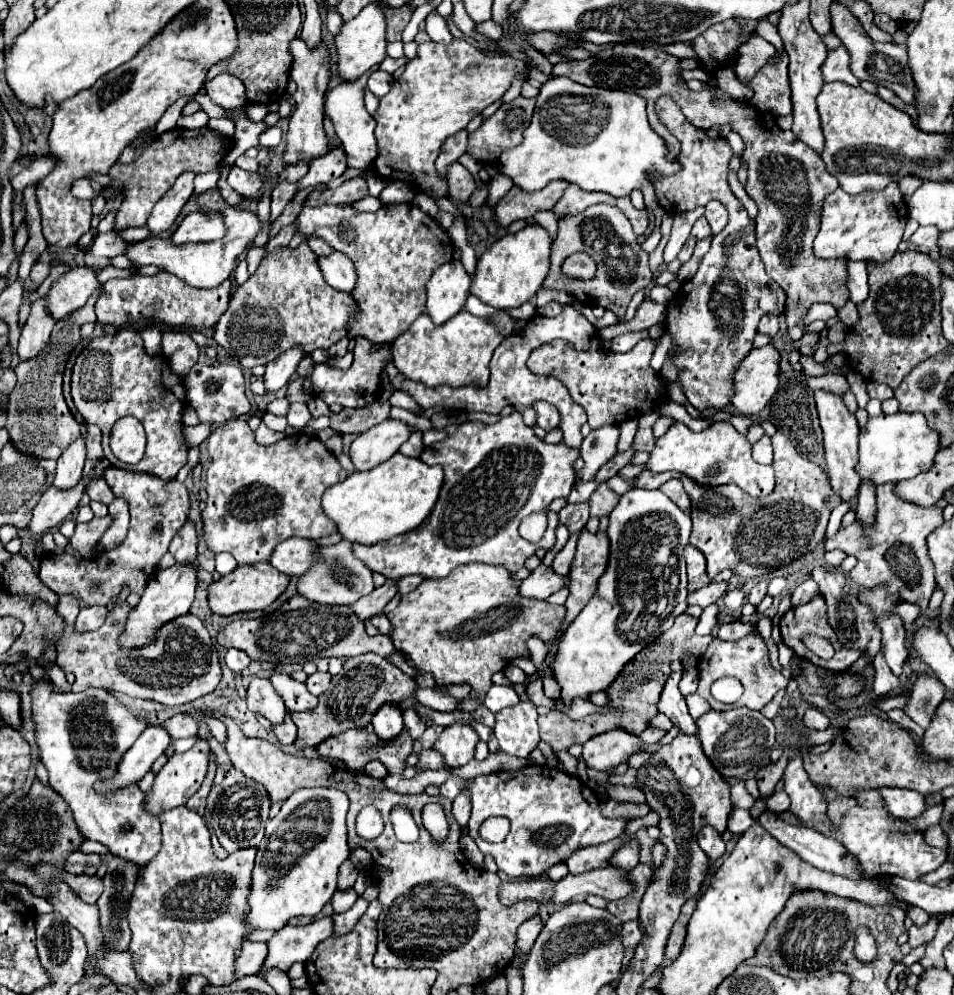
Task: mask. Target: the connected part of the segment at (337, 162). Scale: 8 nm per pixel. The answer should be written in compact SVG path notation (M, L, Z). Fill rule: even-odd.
M334 148L332 152L328 152L326 156L314 160L314 162L310 164L308 174L306 174L304 178L300 178L298 184L296 184L296 186L298 186L298 192L304 190L304 188L312 188L312 186L316 186L316 184L326 184L326 182L334 180L334 178L338 178L346 168L348 168L348 164L346 164L346 154L344 154L344 150L342 150L342 148Z

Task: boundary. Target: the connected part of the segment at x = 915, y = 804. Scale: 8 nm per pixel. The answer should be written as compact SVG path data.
M878 788L880 796L884 798L886 810L896 818L918 818L924 810L924 796L914 790L902 790L902 788Z

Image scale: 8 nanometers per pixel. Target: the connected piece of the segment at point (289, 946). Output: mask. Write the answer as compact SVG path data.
M322 918L322 920L314 920L308 926L284 926L282 930L278 930L270 940L268 940L268 956L264 960L262 970L256 972L258 978L264 978L264 972L270 968L278 968L282 972L288 972L288 968L294 962L306 962L312 954L312 950L316 948L318 942L326 940L328 936L332 936L332 918Z

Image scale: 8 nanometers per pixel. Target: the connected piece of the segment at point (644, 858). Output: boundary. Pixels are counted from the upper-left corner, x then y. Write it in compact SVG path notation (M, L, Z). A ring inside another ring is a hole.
M645 827L636 833L636 837L640 842L640 863L648 865L655 872L657 867L654 865L651 856L651 849L655 844L655 840L650 839Z

